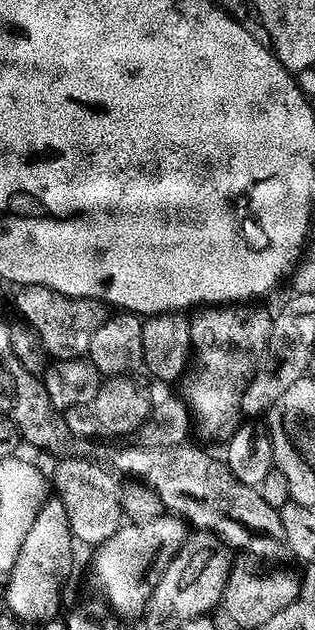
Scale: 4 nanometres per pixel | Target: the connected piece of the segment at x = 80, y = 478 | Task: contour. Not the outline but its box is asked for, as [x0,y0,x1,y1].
[52,457,124,547]

